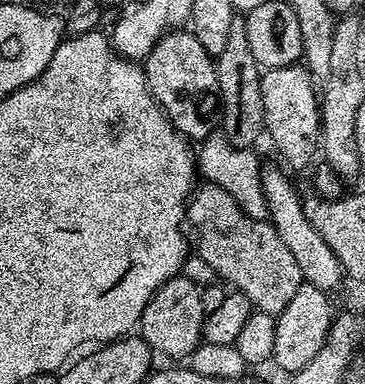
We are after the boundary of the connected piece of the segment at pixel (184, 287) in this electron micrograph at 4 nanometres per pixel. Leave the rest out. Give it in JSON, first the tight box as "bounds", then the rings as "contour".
{"bounds":[137,274,204,362],"contour":[[[182,274],[169,278],[149,298],[137,325],[138,335],[151,348],[152,353],[168,356],[168,361],[183,362],[203,340],[204,311],[201,302],[201,288]]]}

